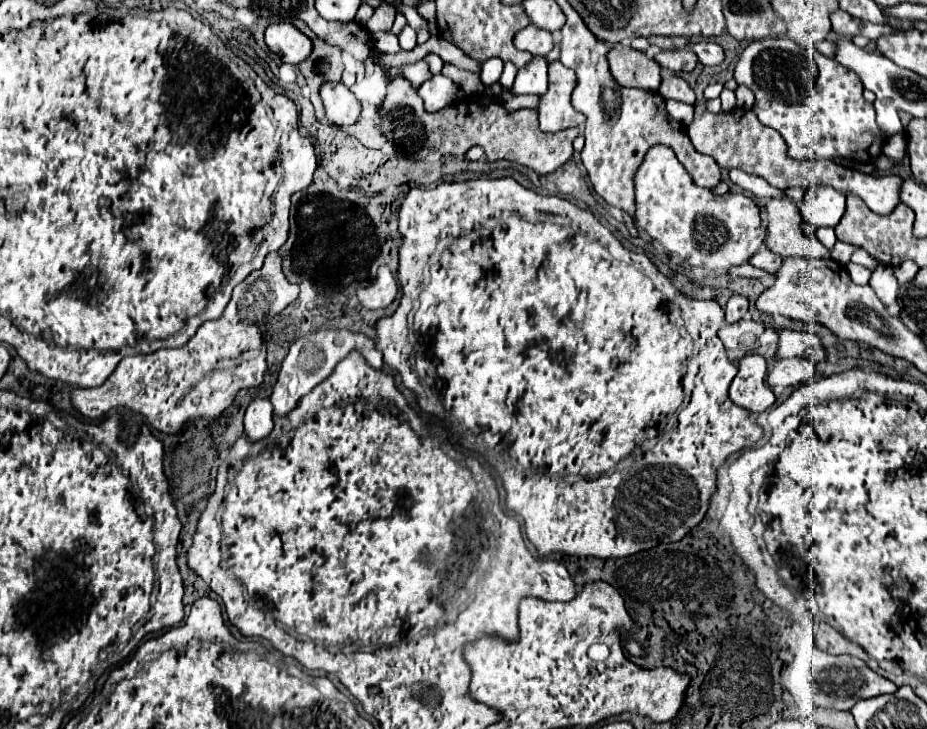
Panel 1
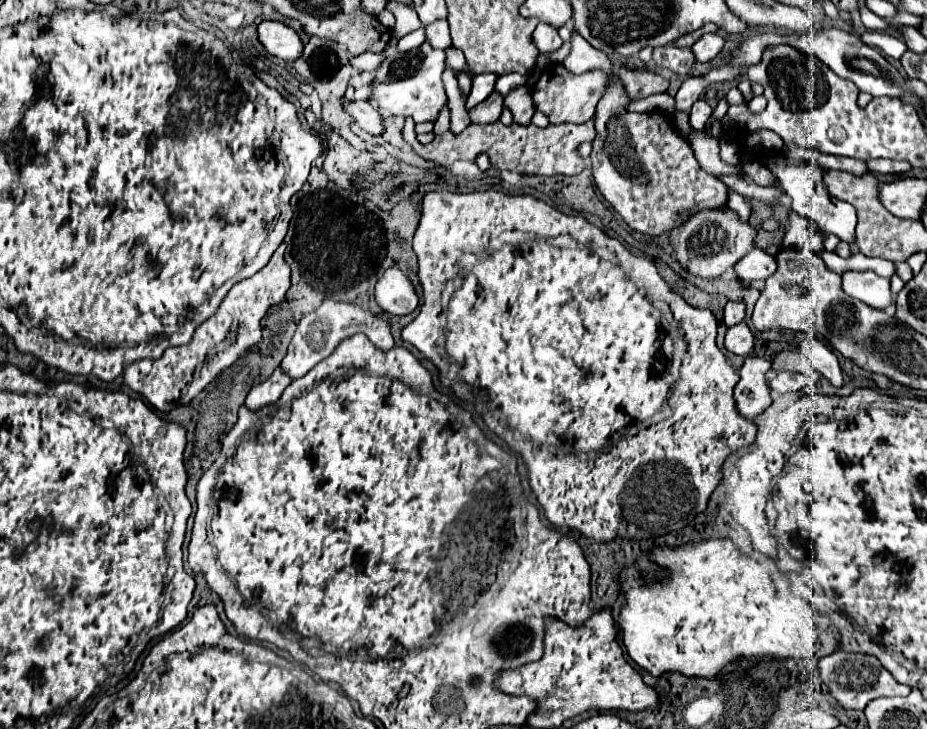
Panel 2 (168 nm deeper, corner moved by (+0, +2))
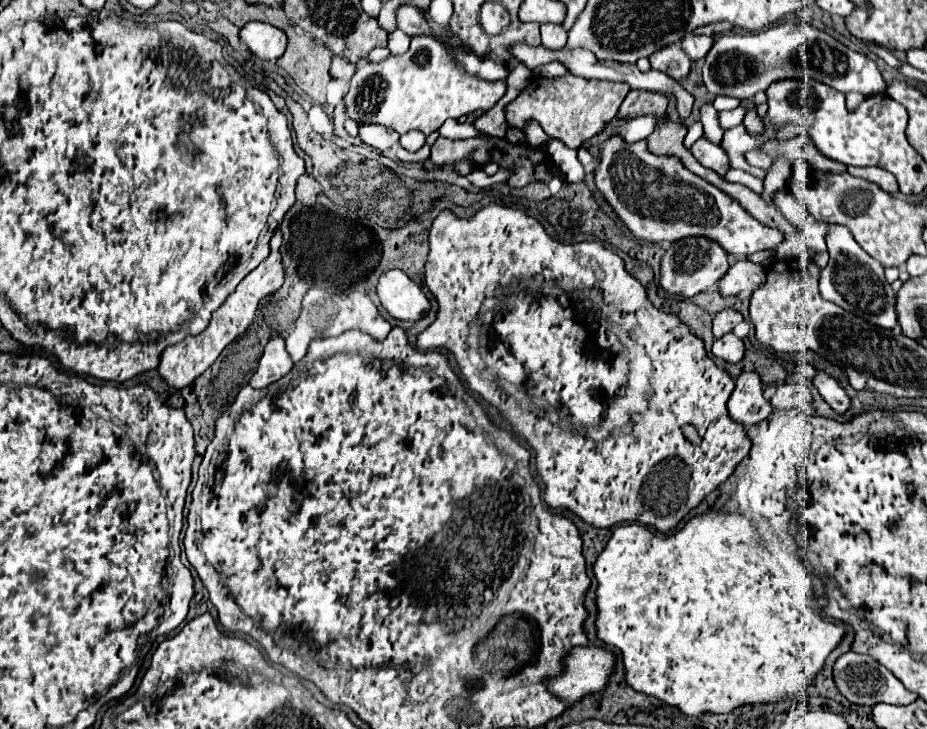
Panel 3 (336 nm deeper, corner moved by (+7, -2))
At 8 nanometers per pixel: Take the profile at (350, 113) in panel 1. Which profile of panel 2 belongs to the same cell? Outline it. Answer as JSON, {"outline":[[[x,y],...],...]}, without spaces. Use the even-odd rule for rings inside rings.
{"outline":[[[342,99],[342,109],[354,117],[354,123],[358,123],[360,129],[372,135],[382,133],[382,119],[380,113],[368,103],[368,101],[346,101]]]}

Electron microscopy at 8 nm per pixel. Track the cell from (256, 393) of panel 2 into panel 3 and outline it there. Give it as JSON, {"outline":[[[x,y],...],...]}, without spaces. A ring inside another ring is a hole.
{"outline":[[[273,337],[265,347],[263,357],[259,359],[259,367],[251,377],[251,385],[255,389],[265,389],[273,381],[287,375],[291,371],[291,367],[293,367],[293,361],[285,349],[285,339]]]}

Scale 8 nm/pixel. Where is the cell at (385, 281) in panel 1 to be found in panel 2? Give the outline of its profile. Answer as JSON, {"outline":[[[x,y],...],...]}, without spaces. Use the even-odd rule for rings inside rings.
{"outline":[[[396,267],[386,269],[386,273],[378,279],[374,297],[380,309],[390,315],[406,315],[418,307],[416,289],[408,281],[408,277]]]}

